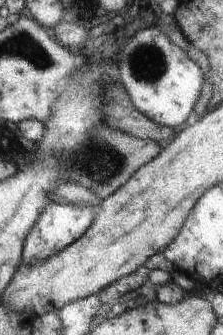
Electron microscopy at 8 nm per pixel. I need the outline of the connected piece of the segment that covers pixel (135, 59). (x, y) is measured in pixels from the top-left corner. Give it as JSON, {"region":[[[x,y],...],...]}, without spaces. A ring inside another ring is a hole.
{"region":[[[150,25],[128,39],[120,67],[120,78],[139,111],[159,125],[173,128],[184,127],[193,115],[207,81],[205,71],[157,25]]]}

